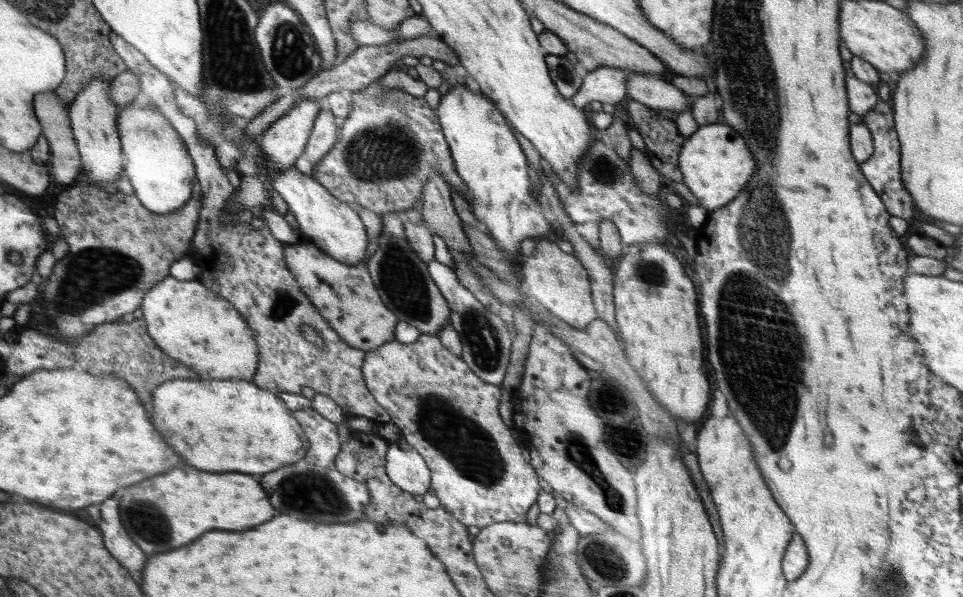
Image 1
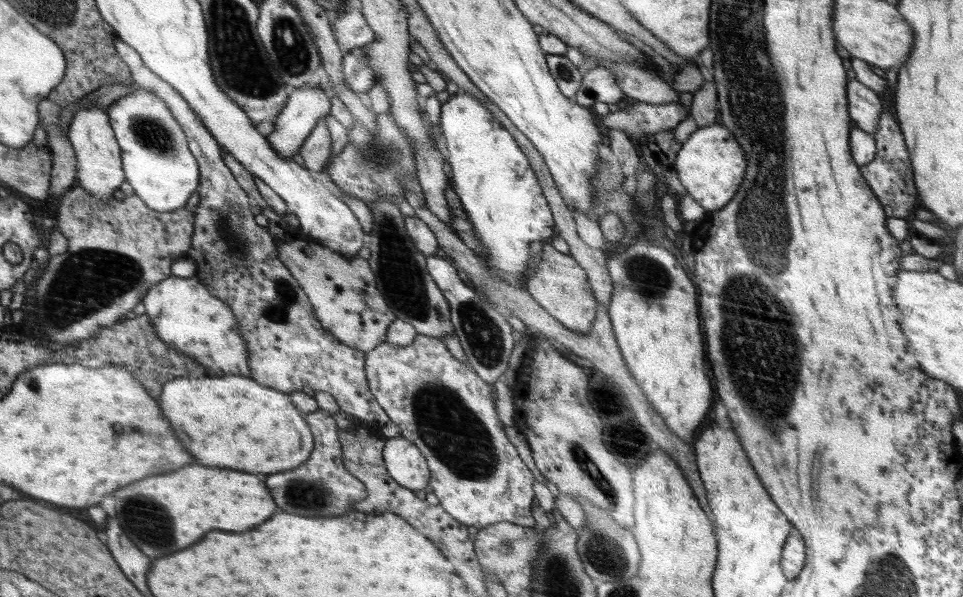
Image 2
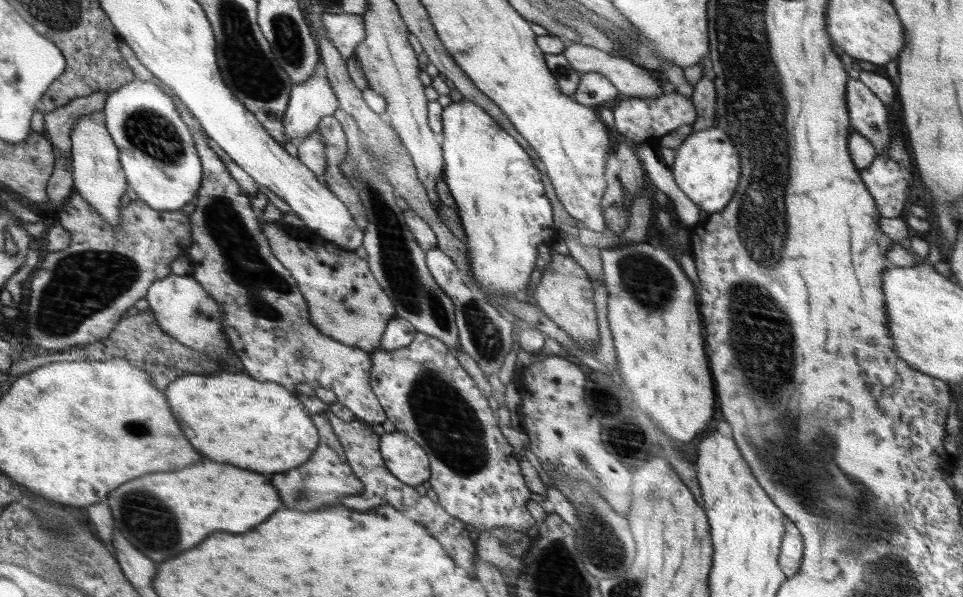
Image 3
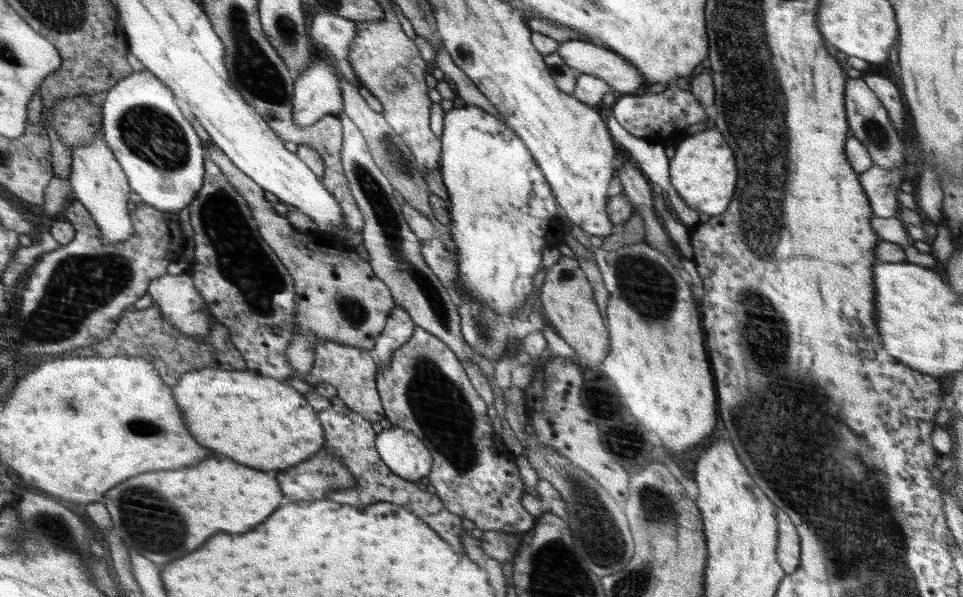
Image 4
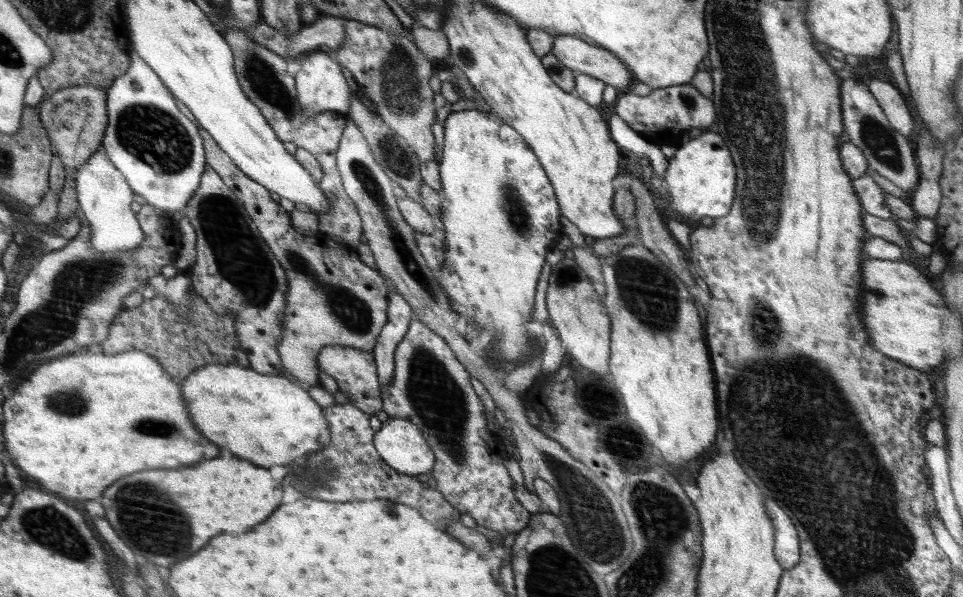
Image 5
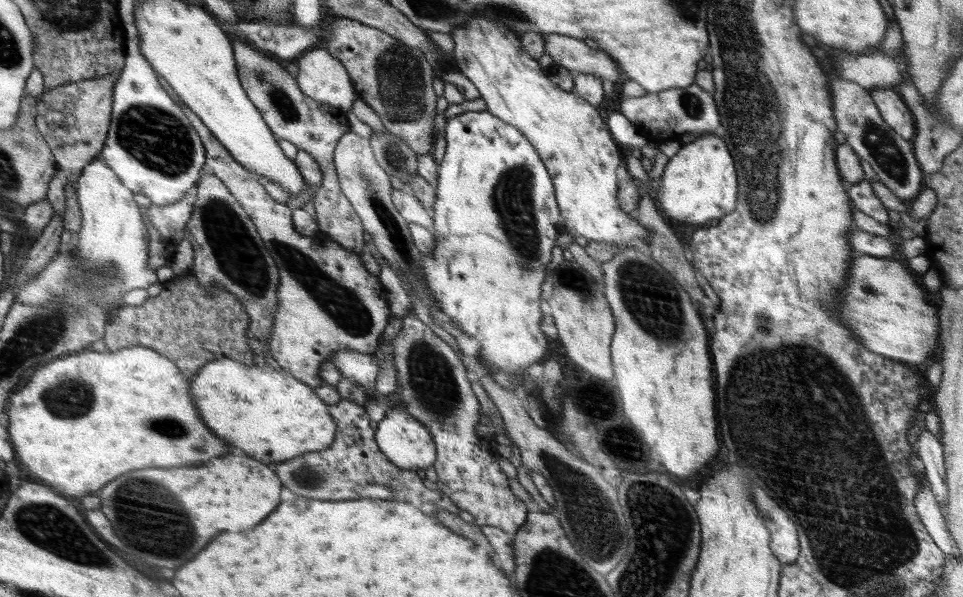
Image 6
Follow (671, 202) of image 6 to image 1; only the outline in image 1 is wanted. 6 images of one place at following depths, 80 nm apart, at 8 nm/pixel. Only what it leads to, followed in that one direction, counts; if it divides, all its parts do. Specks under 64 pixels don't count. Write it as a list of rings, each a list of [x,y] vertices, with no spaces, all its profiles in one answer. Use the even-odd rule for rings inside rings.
[[[709,124],[685,139],[681,148],[680,167],[683,184],[698,198],[698,205],[710,211],[725,207],[742,192],[754,174],[755,158],[740,132],[727,124]]]

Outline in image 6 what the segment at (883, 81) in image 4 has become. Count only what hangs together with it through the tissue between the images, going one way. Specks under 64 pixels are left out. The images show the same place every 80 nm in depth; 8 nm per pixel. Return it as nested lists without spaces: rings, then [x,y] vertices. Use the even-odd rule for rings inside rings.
[[[874,87],[872,98],[882,115],[882,118],[907,141],[914,136],[914,118],[900,93],[896,90]]]

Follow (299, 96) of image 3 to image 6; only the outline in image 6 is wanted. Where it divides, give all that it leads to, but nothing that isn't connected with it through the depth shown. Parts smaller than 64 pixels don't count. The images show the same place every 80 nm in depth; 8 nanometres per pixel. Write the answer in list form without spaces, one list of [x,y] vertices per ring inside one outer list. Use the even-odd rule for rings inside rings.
[[[323,45],[308,50],[296,61],[299,65],[297,84],[302,92],[315,100],[318,104],[337,107],[339,110],[351,110],[353,102],[357,99],[352,78],[345,65],[337,57],[332,56]]]

